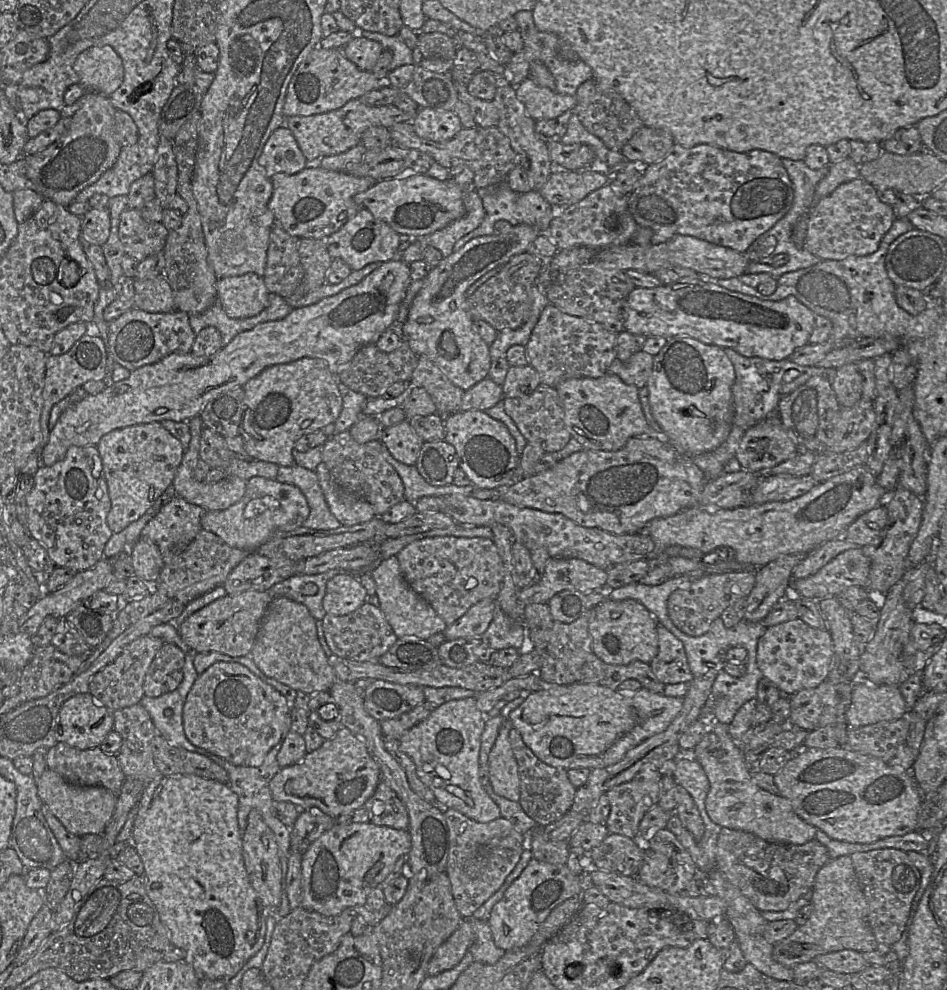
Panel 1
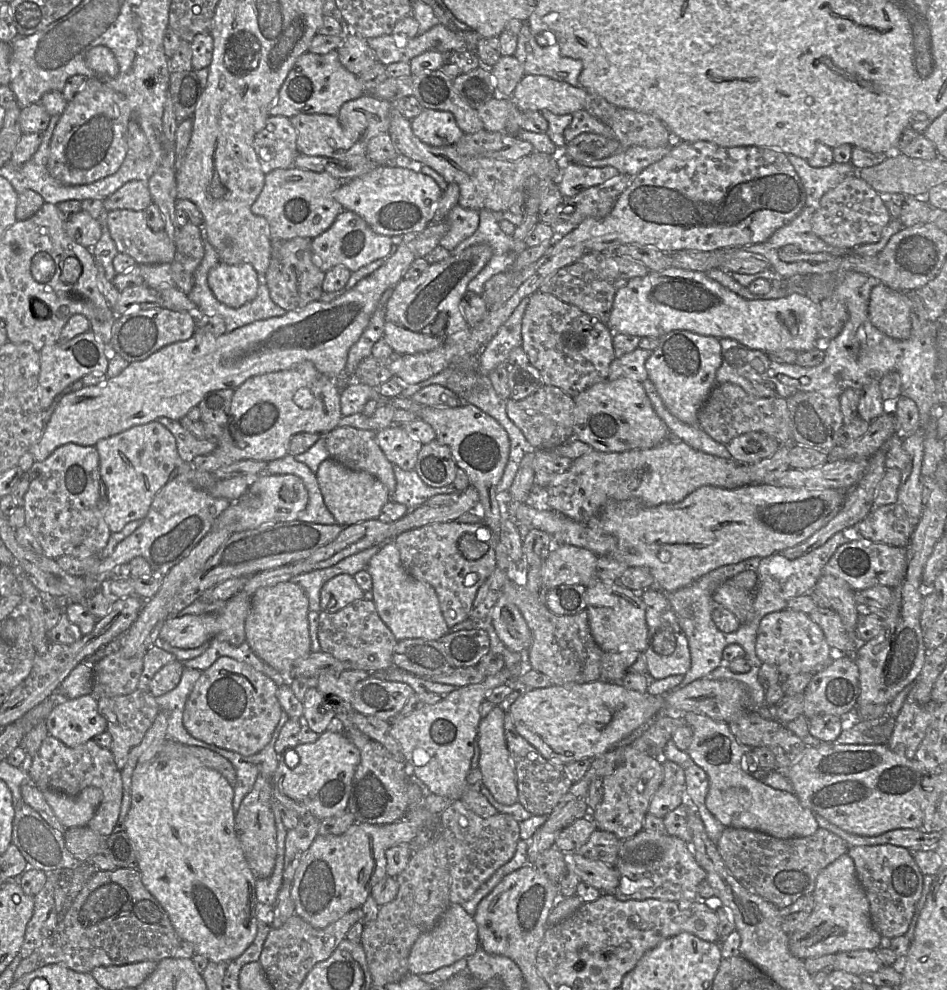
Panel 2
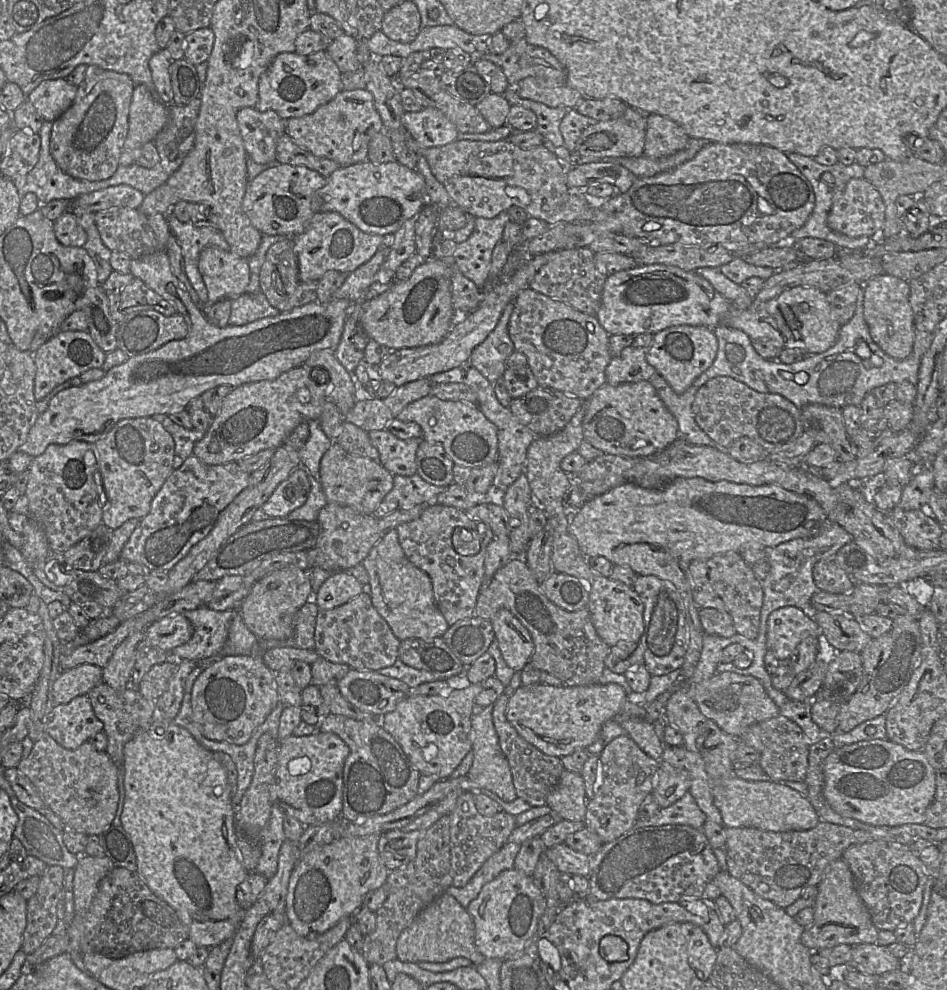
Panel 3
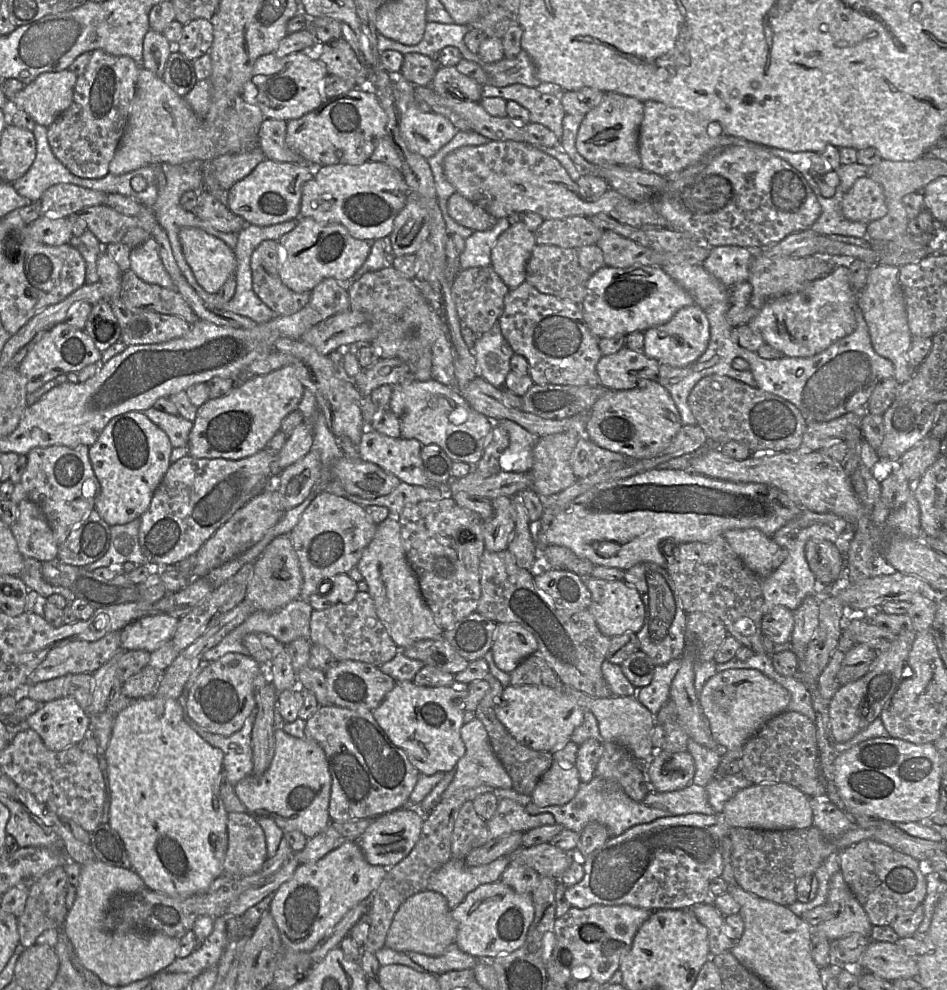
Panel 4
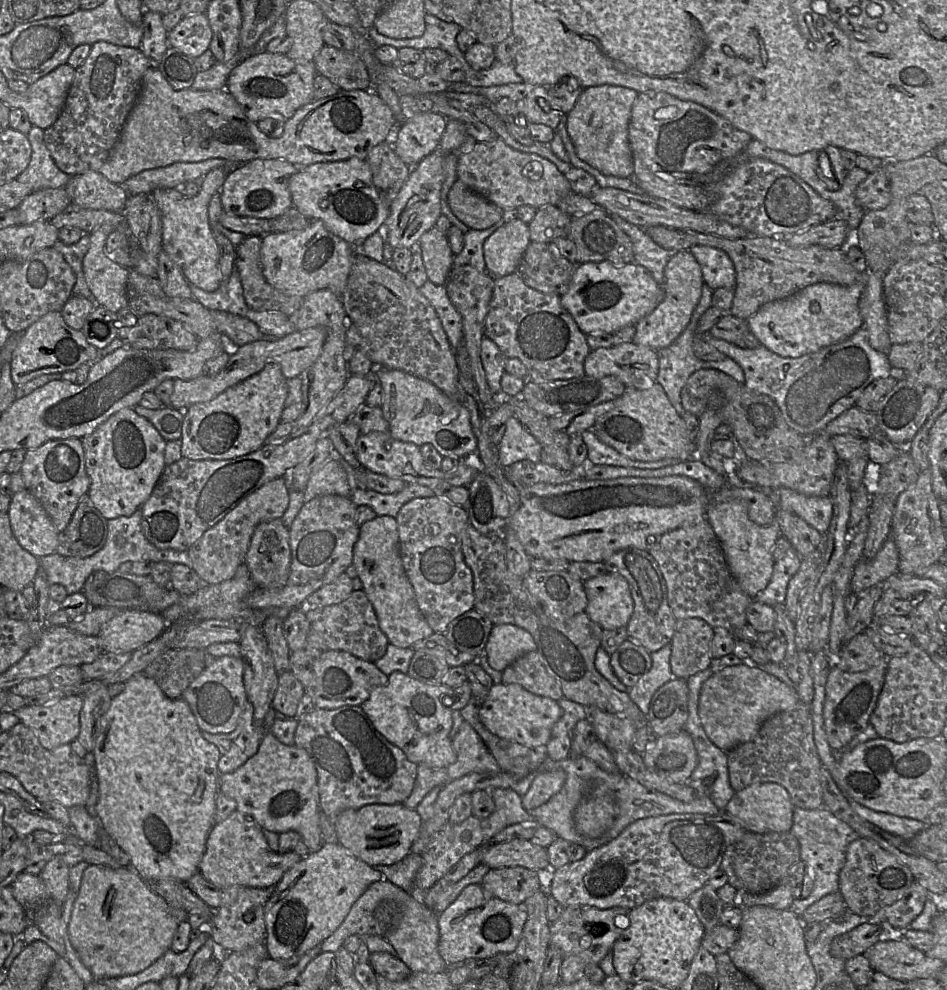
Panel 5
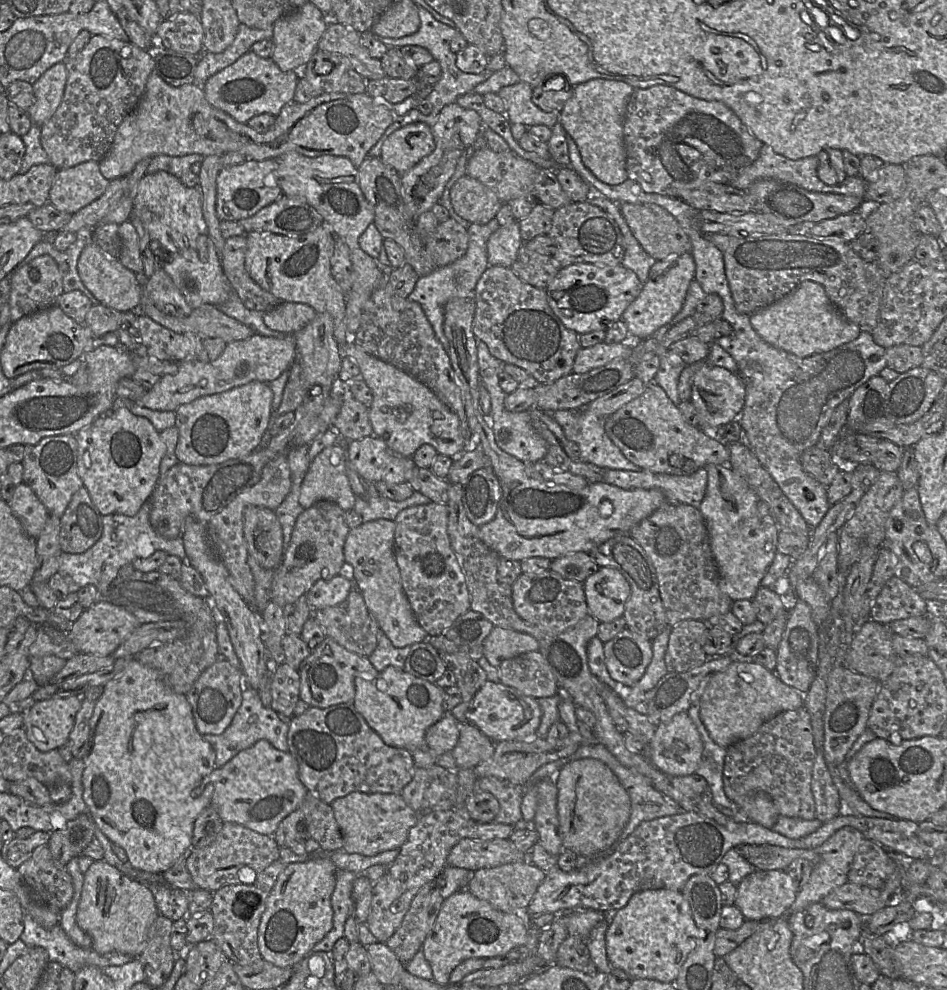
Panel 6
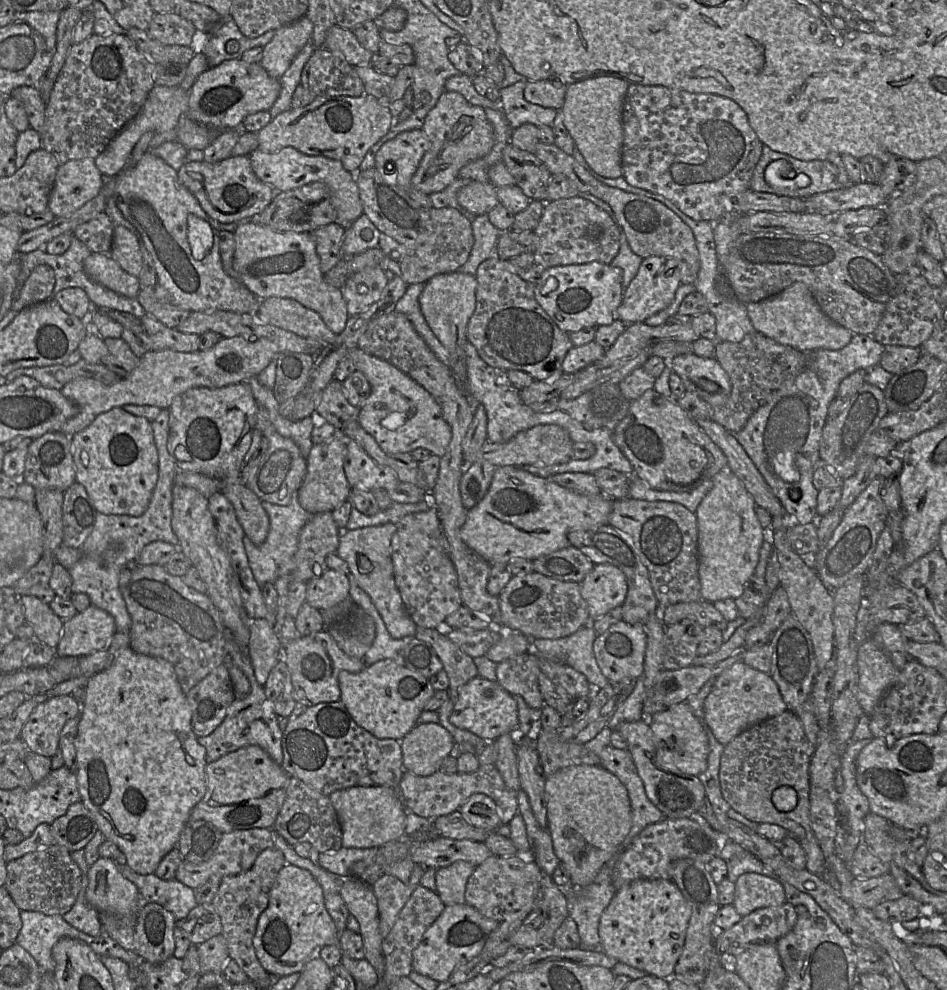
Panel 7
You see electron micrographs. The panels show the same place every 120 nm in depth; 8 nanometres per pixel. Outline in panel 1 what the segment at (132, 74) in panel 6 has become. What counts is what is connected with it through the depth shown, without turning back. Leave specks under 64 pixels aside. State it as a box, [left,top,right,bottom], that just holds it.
[26,91,121,207]

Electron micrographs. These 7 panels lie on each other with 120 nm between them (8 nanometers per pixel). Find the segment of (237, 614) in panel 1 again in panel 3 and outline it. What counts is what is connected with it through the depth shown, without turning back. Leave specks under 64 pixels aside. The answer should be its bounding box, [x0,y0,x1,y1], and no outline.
[144,614,193,653]

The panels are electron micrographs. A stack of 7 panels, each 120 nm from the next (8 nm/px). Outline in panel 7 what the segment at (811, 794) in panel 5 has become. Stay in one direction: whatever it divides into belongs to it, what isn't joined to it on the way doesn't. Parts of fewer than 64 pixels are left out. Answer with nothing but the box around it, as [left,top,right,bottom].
[719,711,825,876]

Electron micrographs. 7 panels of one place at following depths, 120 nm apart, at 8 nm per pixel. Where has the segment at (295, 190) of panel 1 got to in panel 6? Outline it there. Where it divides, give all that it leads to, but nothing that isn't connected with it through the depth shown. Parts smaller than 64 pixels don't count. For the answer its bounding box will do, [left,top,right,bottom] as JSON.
[216,159,283,221]

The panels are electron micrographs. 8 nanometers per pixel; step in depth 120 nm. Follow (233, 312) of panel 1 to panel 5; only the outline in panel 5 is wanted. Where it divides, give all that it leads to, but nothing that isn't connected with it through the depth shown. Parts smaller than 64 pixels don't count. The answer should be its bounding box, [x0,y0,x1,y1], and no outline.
[151,168,230,291]

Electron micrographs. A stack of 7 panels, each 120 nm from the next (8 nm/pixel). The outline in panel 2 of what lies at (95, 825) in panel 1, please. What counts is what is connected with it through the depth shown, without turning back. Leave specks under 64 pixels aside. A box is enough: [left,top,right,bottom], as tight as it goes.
[42,786,103,828]

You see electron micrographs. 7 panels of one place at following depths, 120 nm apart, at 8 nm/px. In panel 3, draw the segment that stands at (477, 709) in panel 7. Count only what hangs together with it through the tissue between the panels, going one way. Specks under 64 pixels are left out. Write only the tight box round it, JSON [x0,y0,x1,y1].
[506,683,627,758]

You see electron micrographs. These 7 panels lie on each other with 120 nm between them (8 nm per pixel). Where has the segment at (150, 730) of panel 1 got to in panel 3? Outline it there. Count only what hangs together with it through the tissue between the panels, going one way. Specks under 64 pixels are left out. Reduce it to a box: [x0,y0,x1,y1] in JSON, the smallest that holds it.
[87,683,155,768]

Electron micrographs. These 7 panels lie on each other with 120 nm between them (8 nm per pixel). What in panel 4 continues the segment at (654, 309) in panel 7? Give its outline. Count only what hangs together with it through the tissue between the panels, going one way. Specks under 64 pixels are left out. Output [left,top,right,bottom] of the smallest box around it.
[644,304,710,368]

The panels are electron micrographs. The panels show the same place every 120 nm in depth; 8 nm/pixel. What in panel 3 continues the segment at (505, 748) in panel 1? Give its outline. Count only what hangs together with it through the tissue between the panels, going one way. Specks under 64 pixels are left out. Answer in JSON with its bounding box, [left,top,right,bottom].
[466,705,518,802]

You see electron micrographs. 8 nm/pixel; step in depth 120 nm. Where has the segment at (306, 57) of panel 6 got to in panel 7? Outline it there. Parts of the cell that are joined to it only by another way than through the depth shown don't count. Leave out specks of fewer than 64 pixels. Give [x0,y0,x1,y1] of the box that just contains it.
[261,15,313,79]

